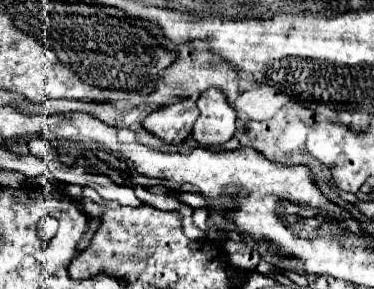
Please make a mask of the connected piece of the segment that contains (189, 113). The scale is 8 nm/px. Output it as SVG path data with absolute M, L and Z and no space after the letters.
M183 97L181 101L159 107L151 115L147 115L145 129L163 137L165 141L181 143L191 135L191 129L197 117L199 117L199 109L195 99Z

